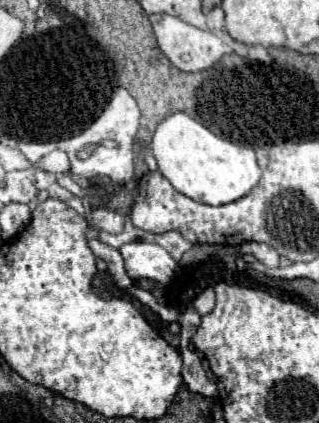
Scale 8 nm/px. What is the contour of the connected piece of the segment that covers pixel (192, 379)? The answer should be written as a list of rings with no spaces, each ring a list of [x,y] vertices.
[[[181,329],[180,351],[183,357],[183,379],[189,387],[189,391],[199,393],[203,397],[215,397],[217,385],[207,379],[207,373],[201,365],[201,359],[189,349],[191,338],[197,329]]]

